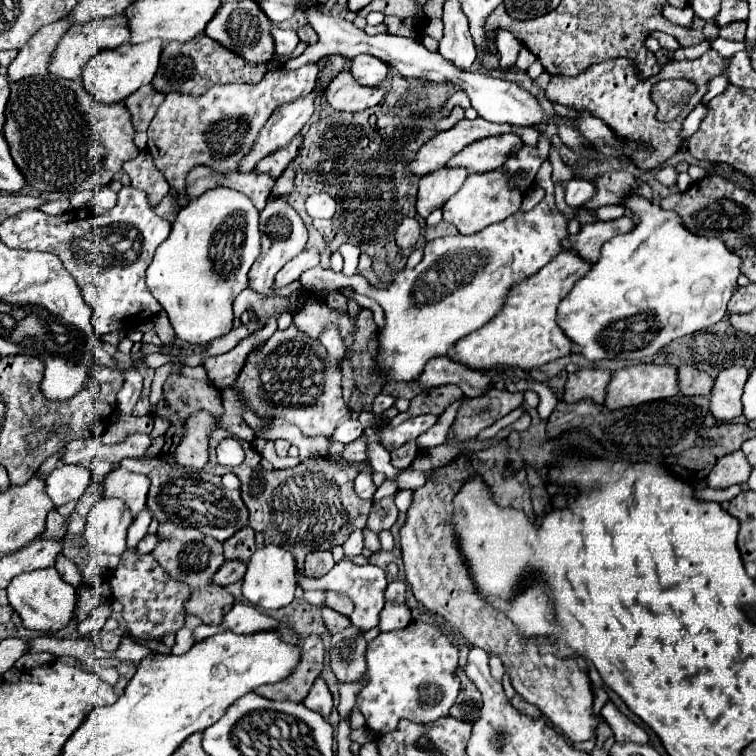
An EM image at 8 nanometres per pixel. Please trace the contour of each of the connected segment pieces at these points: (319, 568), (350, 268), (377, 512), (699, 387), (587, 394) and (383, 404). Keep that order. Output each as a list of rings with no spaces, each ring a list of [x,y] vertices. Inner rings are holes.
[[[312,550],[306,554],[304,560],[304,572],[312,578],[320,578],[334,566],[334,558],[330,550]]]
[[[345,243],[339,248],[339,252],[342,254],[344,260],[342,273],[347,276],[354,275],[358,267],[359,257],[361,254],[360,248],[349,243]]]
[[[394,496],[374,502],[370,518],[368,518],[368,528],[374,532],[390,530],[392,524],[396,522],[396,516],[398,516],[398,508],[394,506]]]
[[[680,366],[678,368],[678,382],[680,382],[680,392],[686,396],[708,396],[712,386],[714,386],[714,378],[706,372],[700,372],[692,366]]]
[[[580,368],[578,372],[568,376],[562,400],[576,402],[582,398],[592,398],[594,402],[602,404],[606,400],[606,386],[608,386],[610,378],[612,378],[610,370]]]
[[[378,394],[376,398],[374,398],[374,404],[372,404],[372,412],[376,414],[376,416],[380,416],[382,412],[386,412],[390,406],[394,404],[394,396],[386,396],[386,394]]]

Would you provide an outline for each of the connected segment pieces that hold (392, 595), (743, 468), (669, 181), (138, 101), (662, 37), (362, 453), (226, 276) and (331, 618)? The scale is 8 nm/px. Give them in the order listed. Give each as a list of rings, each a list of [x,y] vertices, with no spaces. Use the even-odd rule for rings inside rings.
[[[392,580],[392,582],[388,584],[388,590],[386,590],[386,602],[406,604],[406,588],[404,588],[404,582]]]
[[[738,450],[738,452],[724,456],[722,460],[718,460],[718,464],[714,466],[714,470],[710,472],[710,476],[706,480],[708,480],[710,488],[728,488],[732,484],[744,484],[748,480],[750,472],[752,472],[750,462]]]
[[[662,166],[658,172],[656,172],[656,180],[660,184],[666,184],[666,186],[672,186],[676,182],[676,170],[672,166]]]
[[[150,84],[146,88],[140,88],[138,92],[134,92],[134,96],[126,98],[126,108],[132,114],[132,124],[138,132],[148,130],[162,100],[164,100],[164,94],[154,92],[154,88]]]
[[[650,32],[650,36],[652,36],[652,38],[656,38],[664,50],[674,52],[674,50],[678,50],[678,48],[680,48],[680,44],[676,42],[676,38],[672,38],[670,34],[664,34],[664,32]]]
[[[360,436],[358,440],[354,440],[354,442],[348,444],[348,460],[350,462],[366,460],[366,456],[368,456],[368,444],[366,444],[364,436]]]
[[[212,188],[190,200],[172,224],[170,236],[160,244],[152,264],[146,270],[146,286],[164,306],[176,336],[188,344],[208,344],[224,336],[232,326],[232,302],[248,288],[248,270],[260,254],[260,212],[252,200],[232,188]]]
[[[322,606],[322,616],[324,616],[326,628],[330,630],[330,634],[338,634],[344,628],[348,628],[348,624],[350,624],[350,618],[348,616],[342,616],[342,614],[326,608],[326,606]]]

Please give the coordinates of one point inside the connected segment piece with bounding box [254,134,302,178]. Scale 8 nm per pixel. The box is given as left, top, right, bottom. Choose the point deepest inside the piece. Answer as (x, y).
(275, 164)

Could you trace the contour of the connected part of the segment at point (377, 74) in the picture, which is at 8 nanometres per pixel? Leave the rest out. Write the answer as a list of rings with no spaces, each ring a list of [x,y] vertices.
[[[362,54],[352,58],[350,72],[362,86],[380,86],[388,76],[388,64],[374,56]]]

